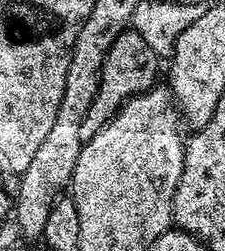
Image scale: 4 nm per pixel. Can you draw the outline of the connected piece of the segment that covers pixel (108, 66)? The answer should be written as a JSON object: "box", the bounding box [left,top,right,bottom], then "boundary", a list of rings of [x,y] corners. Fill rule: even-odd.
{"box":[80,29,160,141],"boundary":[[[133,29],[122,31],[120,37],[112,41],[112,49],[108,49],[104,57],[100,87],[96,89],[96,97],[93,98],[92,105],[84,116],[84,122],[80,125],[80,137],[84,141],[96,137],[96,133],[100,133],[104,125],[108,125],[110,118],[129,99],[142,95],[155,86],[159,82],[158,63],[160,63],[160,56],[152,49],[152,45],[148,45],[148,41],[144,41],[144,37],[140,37],[140,33],[136,33]]]}

